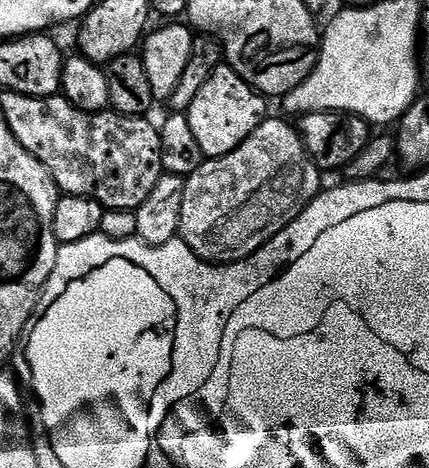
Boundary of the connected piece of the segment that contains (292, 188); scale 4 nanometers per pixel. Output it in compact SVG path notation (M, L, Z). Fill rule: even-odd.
M264 119L258 130L254 130L254 134L230 154L205 159L200 168L185 179L178 236L190 246L193 254L208 264L233 264L235 260L254 255L274 238L274 234L290 226L290 222L294 222L294 218L298 218L298 214L302 214L302 210L306 210L310 201L322 191L321 169L316 167L300 141L299 131L284 120L272 119Z

